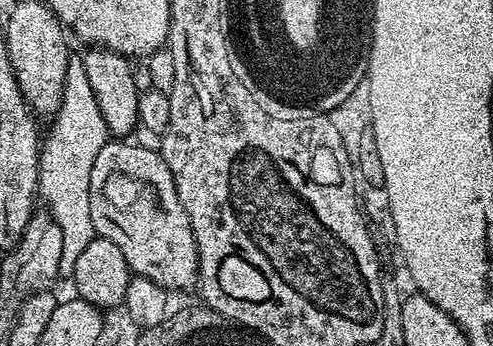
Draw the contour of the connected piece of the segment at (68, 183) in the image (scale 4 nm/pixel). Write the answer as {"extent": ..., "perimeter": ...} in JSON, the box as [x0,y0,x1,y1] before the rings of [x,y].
{"extent":[38,61,108,276],"perimeter":[[[71,61],[64,80],[64,96],[57,114],[53,115],[50,135],[45,135],[38,159],[38,194],[46,201],[45,209],[63,232],[63,255],[59,272],[62,276],[73,275],[74,265],[84,248],[95,238],[92,224],[92,208],[88,208],[88,188],[92,176],[92,163],[100,148],[108,141],[108,131],[96,96],[88,85],[88,76],[81,61]]]}

